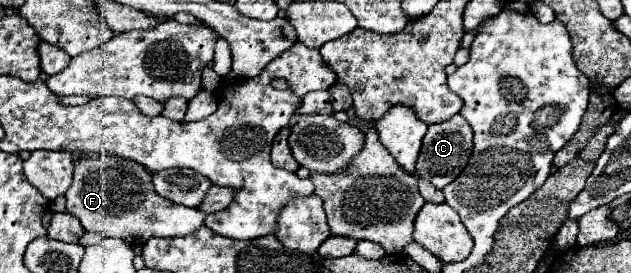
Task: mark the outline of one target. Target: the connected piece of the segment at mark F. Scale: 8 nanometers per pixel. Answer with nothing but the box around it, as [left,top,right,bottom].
[65,153,207,245]

